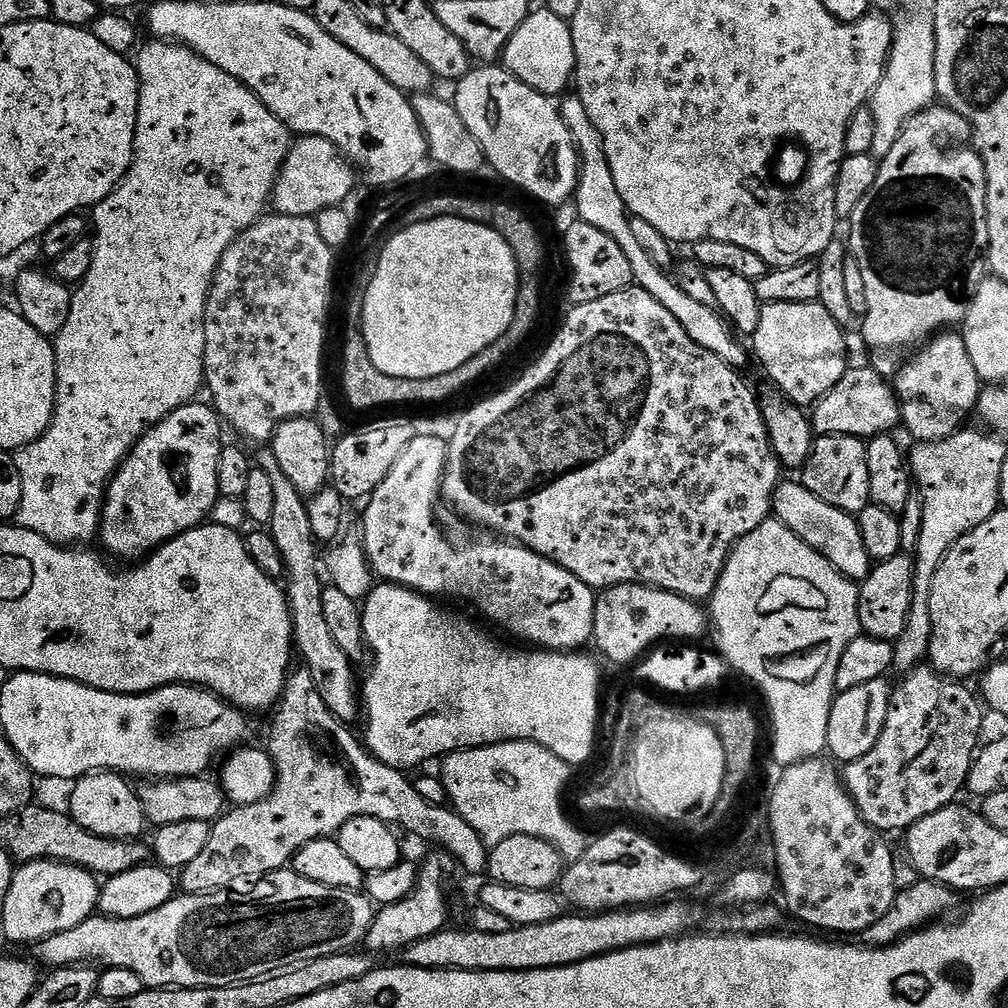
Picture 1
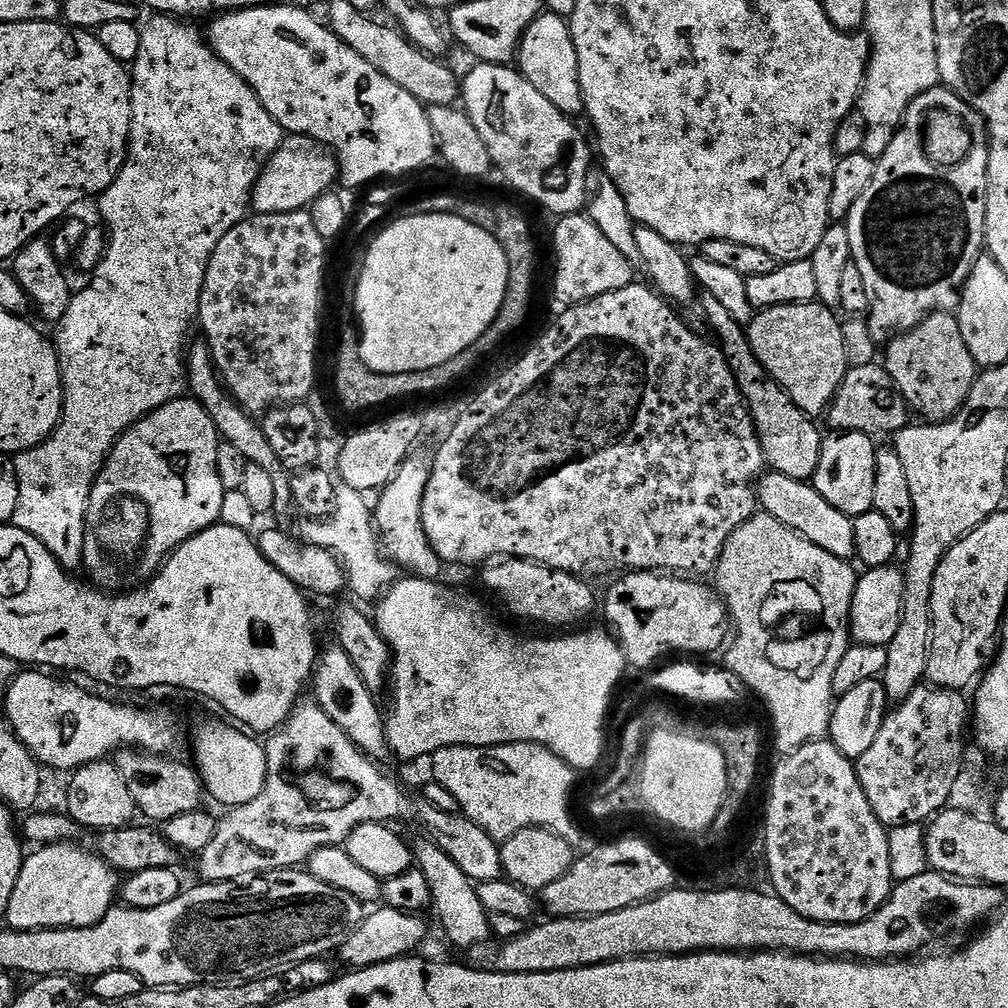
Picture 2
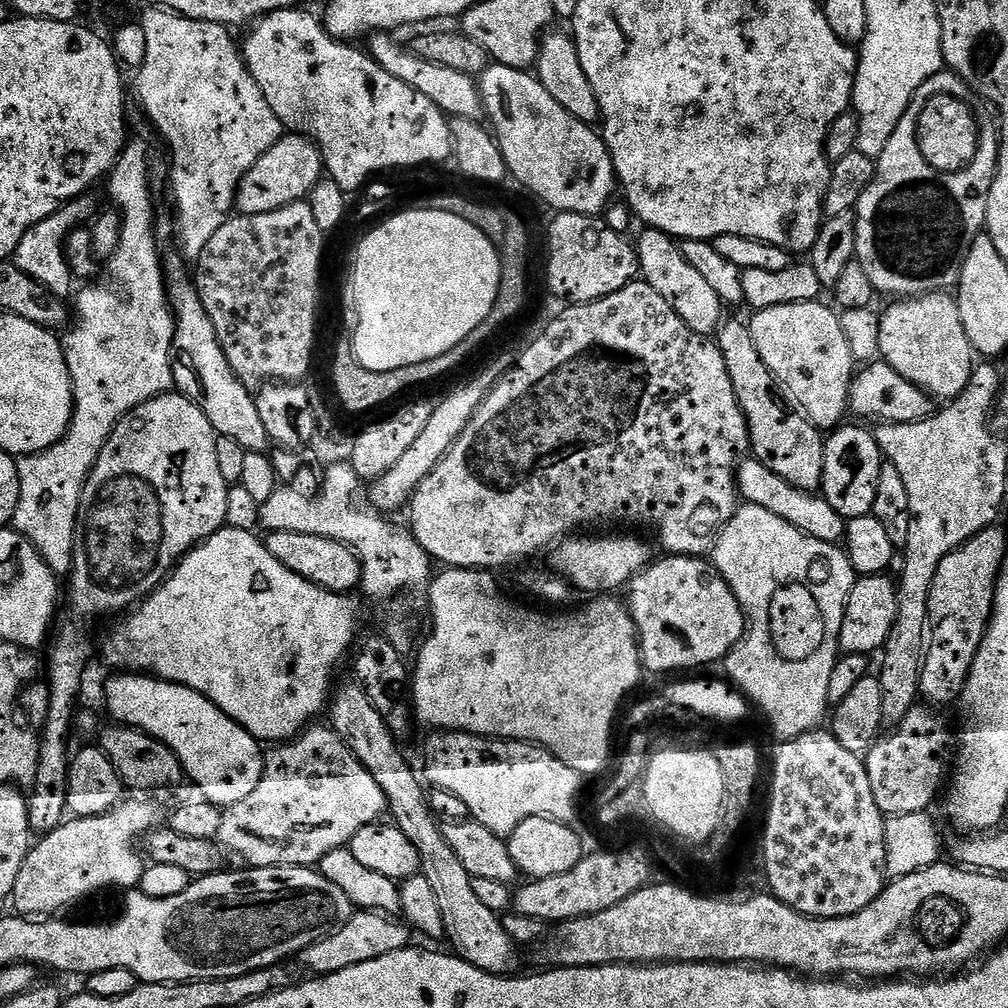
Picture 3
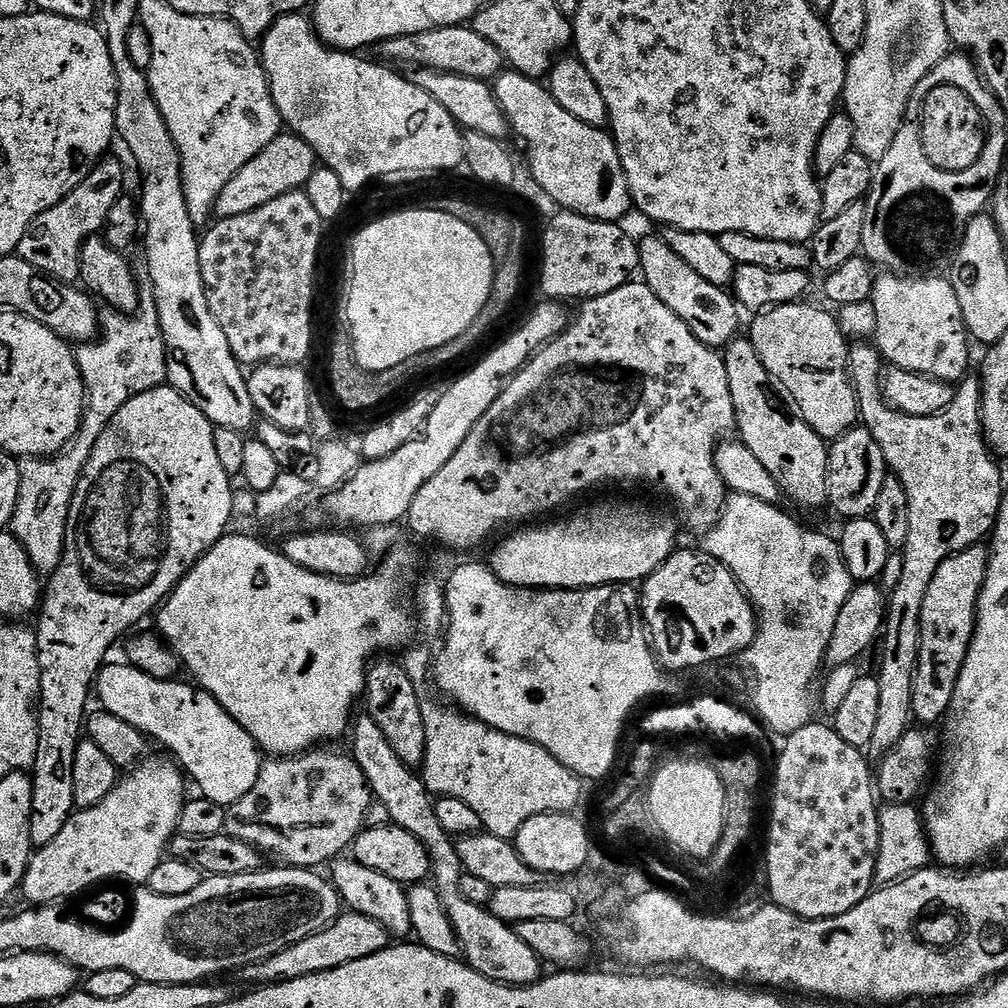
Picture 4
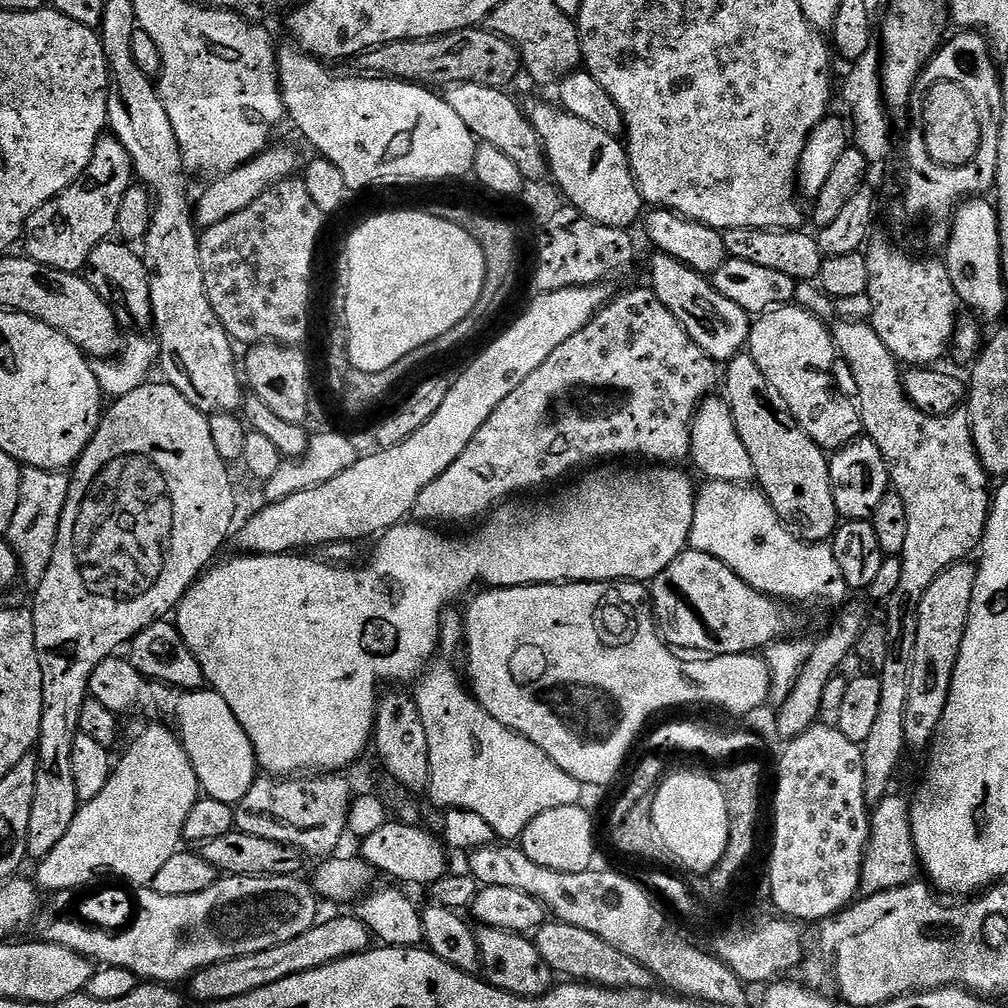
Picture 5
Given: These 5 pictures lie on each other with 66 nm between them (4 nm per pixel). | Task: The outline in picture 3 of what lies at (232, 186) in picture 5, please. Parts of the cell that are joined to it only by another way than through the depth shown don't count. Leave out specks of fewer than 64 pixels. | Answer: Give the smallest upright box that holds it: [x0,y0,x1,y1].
[235,134,325,216]

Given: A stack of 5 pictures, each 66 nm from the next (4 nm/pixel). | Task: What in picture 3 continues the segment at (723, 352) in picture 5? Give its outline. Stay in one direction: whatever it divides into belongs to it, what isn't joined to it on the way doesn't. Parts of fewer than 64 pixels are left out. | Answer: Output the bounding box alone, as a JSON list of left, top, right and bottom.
[634,227,726,338]

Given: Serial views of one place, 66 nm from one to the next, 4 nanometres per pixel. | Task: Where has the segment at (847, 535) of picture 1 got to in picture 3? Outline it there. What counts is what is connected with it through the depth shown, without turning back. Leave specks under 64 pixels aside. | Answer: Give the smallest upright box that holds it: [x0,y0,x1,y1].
[736,458,846,542]

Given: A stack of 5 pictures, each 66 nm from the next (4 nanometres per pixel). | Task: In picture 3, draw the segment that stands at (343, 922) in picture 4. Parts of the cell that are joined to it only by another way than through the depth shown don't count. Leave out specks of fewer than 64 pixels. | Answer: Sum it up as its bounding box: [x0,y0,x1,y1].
[298,910,409,976]

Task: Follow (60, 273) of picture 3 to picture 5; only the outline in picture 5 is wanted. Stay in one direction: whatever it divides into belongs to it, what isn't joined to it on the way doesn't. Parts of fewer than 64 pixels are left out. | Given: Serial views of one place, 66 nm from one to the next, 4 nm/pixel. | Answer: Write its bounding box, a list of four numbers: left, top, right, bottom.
[26,134,134,273]

